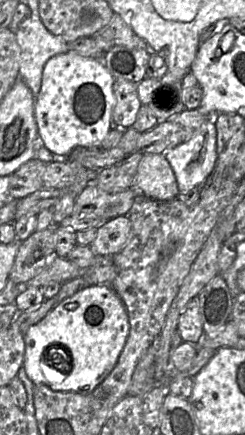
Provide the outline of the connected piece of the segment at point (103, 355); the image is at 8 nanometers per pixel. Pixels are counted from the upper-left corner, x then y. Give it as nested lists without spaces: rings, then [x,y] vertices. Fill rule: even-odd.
[[[85,287],[54,306],[41,321],[28,328],[24,334],[23,367],[34,385],[45,385],[57,392],[91,394],[114,369],[129,329],[126,308],[112,287]],[[54,360],[59,363],[57,366],[65,368],[66,365],[67,371],[51,365]]]

